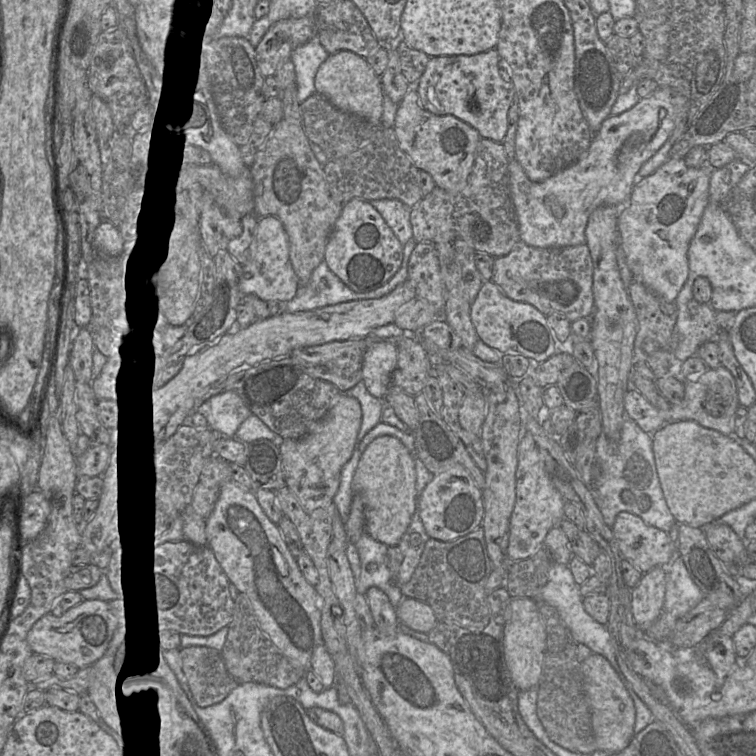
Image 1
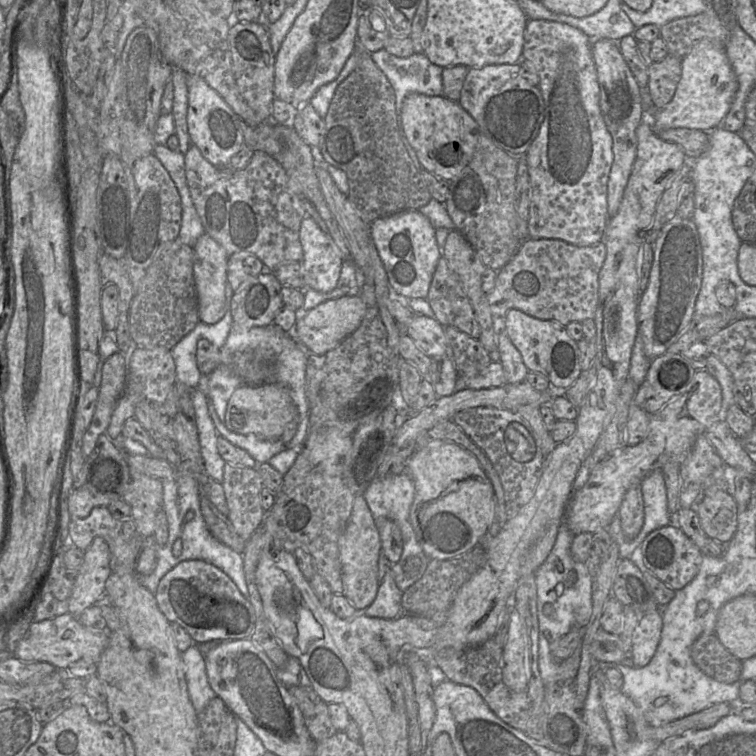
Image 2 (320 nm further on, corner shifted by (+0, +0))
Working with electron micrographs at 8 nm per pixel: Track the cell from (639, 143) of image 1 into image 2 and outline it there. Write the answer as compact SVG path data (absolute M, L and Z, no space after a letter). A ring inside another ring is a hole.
M702 39L698 43L695 43L688 54L682 59L681 78L675 94L664 108L656 110L652 118L648 119L651 121L651 128L656 134L672 128L688 128L710 132L719 126L728 113L737 88L738 83L727 59L725 46L718 42L712 42L709 39Z

